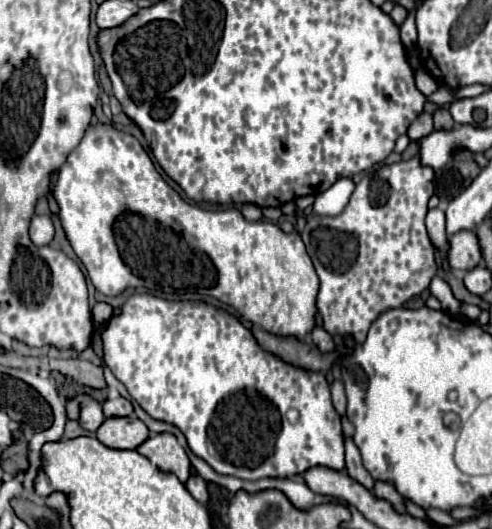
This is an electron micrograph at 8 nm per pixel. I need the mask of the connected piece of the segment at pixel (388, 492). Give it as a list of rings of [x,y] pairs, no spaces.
[[[378,481],[378,483],[376,483],[376,487],[374,487],[374,495],[376,495],[378,499],[386,499],[386,501],[390,501],[396,513],[406,513],[404,497],[402,497],[402,495],[392,487],[392,485]]]

